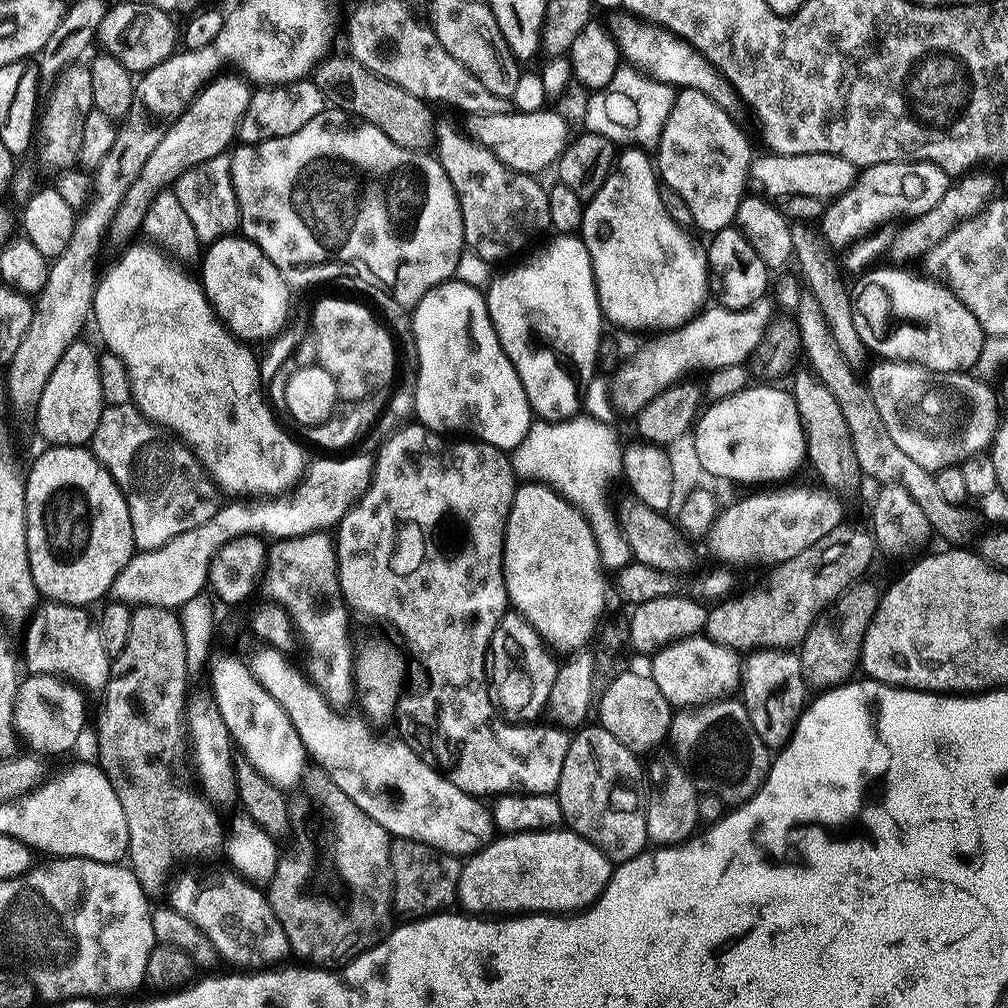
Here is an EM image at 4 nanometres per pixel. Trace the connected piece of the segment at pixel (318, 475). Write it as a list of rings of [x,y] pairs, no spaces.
[[[324,454],[321,455],[321,460],[316,460],[307,465],[304,469],[303,476],[300,477],[299,484],[295,488],[291,489],[287,494],[280,494],[280,504],[272,504],[272,508],[260,508],[260,529],[268,528],[267,532],[264,534],[265,537],[275,538],[276,540],[290,540],[297,536],[305,536],[311,532],[322,532],[325,530],[332,530],[337,527],[340,523],[340,519],[344,517],[351,508],[356,505],[357,500],[359,500],[360,495],[365,492],[368,488],[368,483],[372,480],[372,466],[374,463],[373,457],[369,456],[348,456],[352,454]]]

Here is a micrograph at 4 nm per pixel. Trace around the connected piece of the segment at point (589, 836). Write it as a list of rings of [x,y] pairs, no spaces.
[[[593,726],[593,728],[581,727],[568,741],[568,753],[566,754],[566,762],[562,762],[562,778],[560,785],[556,788],[554,793],[557,800],[560,802],[560,815],[563,823],[567,825],[571,831],[576,832],[584,840],[589,840],[595,848],[604,856],[608,857],[613,862],[631,862],[637,854],[645,851],[649,847],[650,841],[648,838],[648,831],[646,830],[646,818],[644,813],[646,811],[645,801],[640,800],[640,780],[642,784],[642,764],[639,764],[637,753],[631,752],[626,746],[622,746],[622,742],[618,742],[618,738],[614,738],[614,734],[610,734],[610,730]]]

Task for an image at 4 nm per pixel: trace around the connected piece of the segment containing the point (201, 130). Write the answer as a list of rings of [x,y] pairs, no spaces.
[[[217,75],[208,81],[192,99],[188,109],[180,115],[166,130],[162,142],[158,142],[154,154],[146,158],[146,166],[142,166],[142,174],[134,180],[134,186],[126,192],[126,198],[122,200],[122,206],[118,208],[118,214],[114,216],[114,222],[108,228],[108,235],[114,241],[129,241],[135,234],[136,228],[141,229],[148,213],[148,207],[154,202],[157,193],[162,190],[160,184],[163,180],[175,182],[186,170],[198,166],[215,156],[223,156],[233,147],[237,139],[240,123],[252,102],[254,95],[249,81],[243,75],[223,76]]]

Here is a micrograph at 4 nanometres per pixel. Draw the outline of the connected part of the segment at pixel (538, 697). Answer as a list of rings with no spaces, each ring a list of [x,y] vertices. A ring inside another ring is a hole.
[[[509,610],[504,613],[504,616],[498,622],[498,626],[496,627],[496,629],[494,630],[494,634],[492,635],[492,646],[490,649],[490,688],[491,691],[494,693],[495,703],[498,705],[498,708],[499,708],[498,703],[500,703],[501,710],[505,712],[501,713],[503,713],[503,715],[507,717],[509,721],[512,722],[535,721],[537,717],[539,717],[536,715],[538,715],[540,711],[544,712],[545,709],[548,708],[548,700],[550,698],[551,690],[554,687],[555,679],[558,678],[558,672],[560,670],[560,664],[558,663],[558,660],[555,660],[555,658],[552,657],[552,655],[554,655],[553,649],[549,647],[549,645],[546,643],[543,637],[540,636],[538,630],[534,628],[534,626],[532,625],[532,623],[530,623],[530,621],[528,621],[528,619],[520,615],[520,613],[515,610]]]

